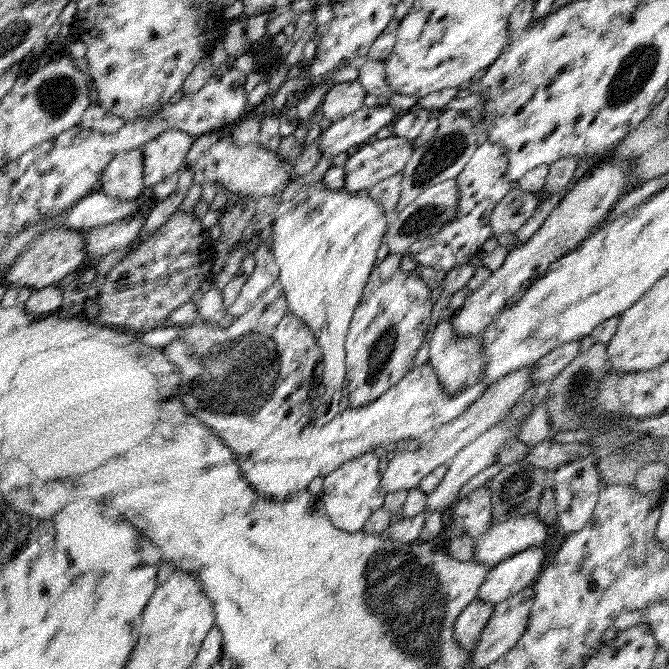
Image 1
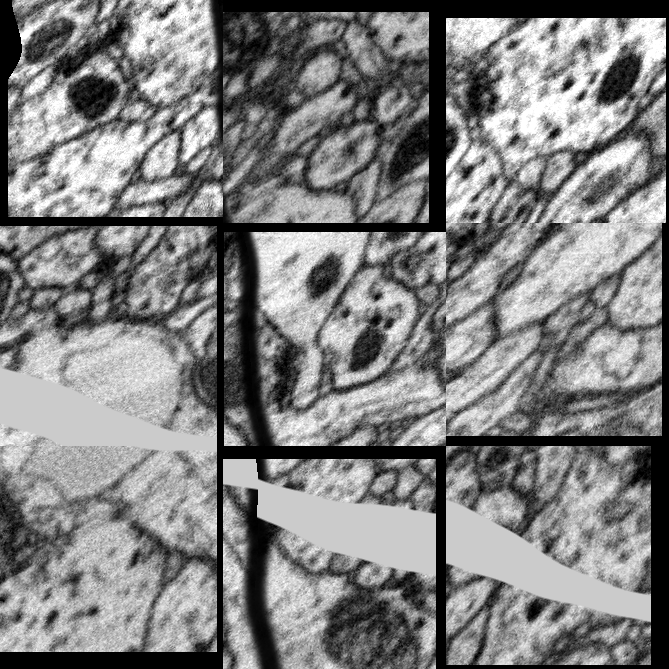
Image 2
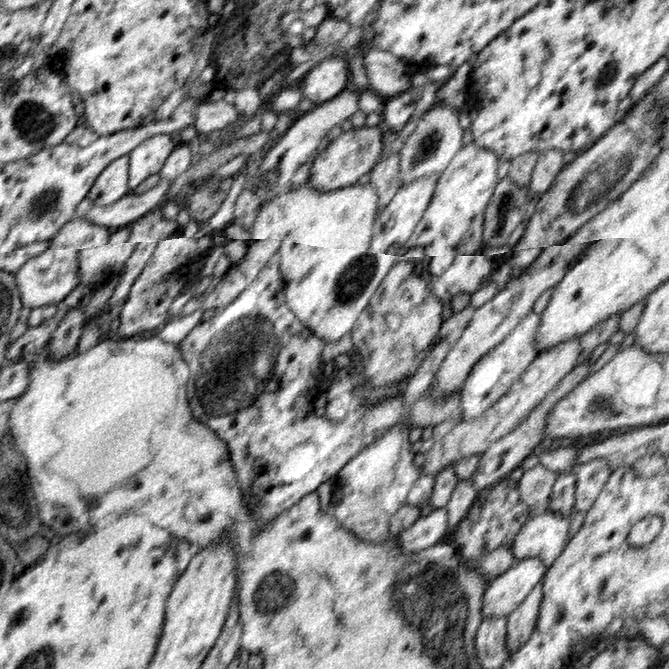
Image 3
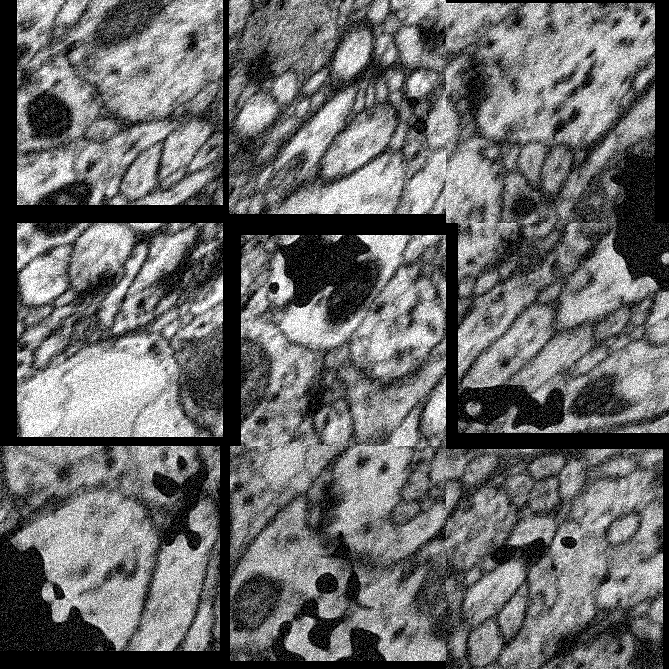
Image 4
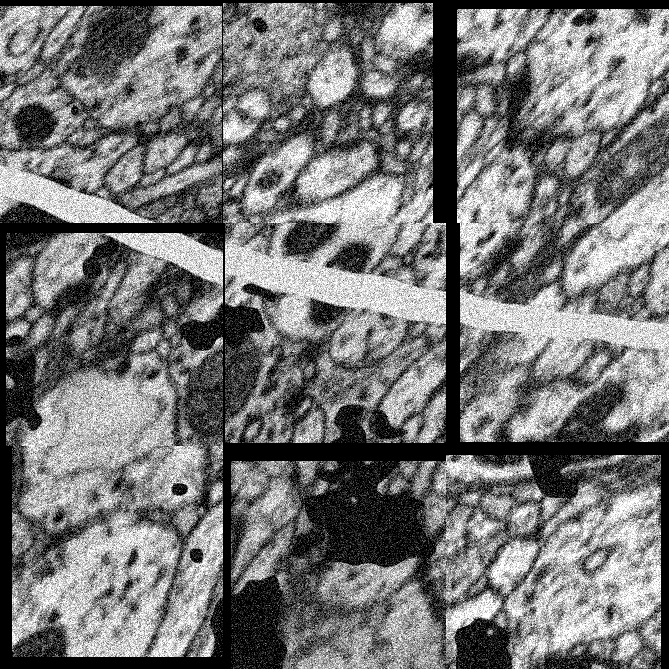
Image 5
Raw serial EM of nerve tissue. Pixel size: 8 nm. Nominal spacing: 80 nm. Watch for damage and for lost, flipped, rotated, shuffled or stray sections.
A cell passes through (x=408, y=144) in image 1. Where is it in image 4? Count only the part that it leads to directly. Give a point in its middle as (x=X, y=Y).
(x=368, y=134)

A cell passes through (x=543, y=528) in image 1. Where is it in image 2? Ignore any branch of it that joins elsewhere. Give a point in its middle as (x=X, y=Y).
(x=507, y=508)

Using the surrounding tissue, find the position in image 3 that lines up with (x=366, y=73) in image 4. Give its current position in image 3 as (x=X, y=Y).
(x=339, y=99)

